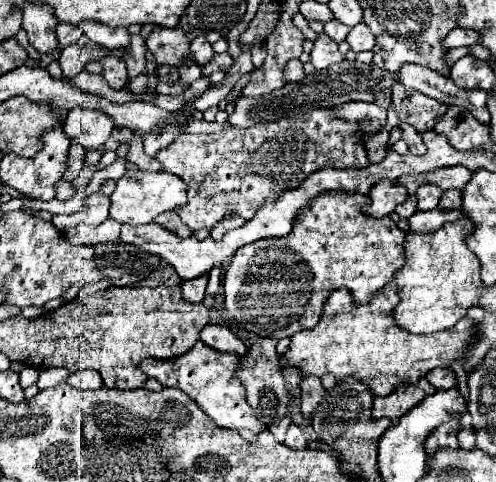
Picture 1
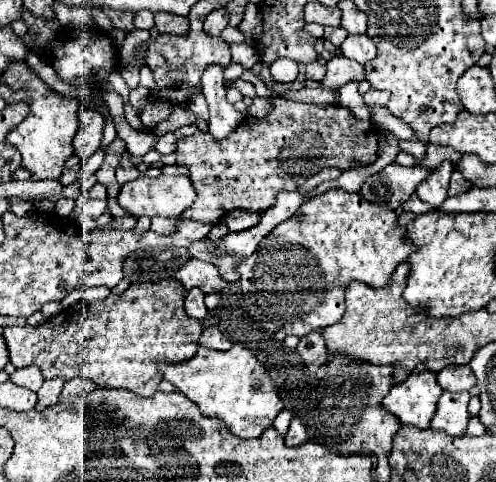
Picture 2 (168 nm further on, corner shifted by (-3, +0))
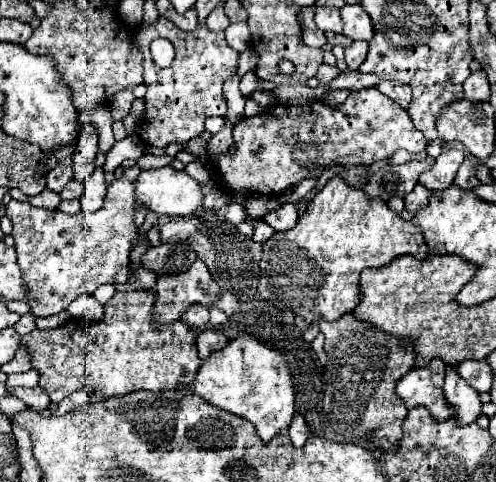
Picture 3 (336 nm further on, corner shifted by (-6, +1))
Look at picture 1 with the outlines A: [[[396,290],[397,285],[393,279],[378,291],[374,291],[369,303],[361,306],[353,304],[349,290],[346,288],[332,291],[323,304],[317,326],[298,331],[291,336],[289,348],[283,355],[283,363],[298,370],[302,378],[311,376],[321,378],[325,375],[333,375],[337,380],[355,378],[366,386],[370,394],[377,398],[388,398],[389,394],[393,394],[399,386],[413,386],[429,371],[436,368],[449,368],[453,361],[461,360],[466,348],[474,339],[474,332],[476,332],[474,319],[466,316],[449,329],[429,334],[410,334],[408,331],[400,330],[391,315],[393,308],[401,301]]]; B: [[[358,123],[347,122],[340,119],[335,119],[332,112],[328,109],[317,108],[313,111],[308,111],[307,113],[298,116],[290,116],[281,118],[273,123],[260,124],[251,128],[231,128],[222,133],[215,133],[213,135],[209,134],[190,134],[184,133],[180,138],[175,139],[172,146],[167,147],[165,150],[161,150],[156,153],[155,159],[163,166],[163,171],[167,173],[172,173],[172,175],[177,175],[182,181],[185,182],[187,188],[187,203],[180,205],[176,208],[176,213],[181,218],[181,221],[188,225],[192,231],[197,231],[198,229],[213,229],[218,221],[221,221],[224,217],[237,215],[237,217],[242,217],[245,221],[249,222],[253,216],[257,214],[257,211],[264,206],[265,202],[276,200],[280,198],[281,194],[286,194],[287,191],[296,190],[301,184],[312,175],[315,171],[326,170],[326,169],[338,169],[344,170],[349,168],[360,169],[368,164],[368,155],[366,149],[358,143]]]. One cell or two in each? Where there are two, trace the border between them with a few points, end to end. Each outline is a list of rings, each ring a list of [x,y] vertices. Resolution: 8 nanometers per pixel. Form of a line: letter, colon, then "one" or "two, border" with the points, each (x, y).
A: one
B: one

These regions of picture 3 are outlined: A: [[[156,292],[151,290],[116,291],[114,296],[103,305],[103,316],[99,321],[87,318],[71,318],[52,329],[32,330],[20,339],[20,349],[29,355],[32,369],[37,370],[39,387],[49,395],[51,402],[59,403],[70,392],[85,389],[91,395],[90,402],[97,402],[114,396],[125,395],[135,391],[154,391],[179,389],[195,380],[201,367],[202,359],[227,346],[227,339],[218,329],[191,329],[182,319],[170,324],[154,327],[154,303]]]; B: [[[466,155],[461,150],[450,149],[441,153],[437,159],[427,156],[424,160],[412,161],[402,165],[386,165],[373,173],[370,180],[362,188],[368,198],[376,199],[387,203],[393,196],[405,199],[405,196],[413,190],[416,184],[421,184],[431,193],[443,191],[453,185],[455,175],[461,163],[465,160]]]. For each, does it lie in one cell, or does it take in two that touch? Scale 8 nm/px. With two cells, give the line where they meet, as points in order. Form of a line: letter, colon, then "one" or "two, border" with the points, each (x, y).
A: two, border (198, 332), (195, 338), (195, 349), (201, 359)
B: two, border (435, 159), (431, 167), (418, 177), (418, 182)

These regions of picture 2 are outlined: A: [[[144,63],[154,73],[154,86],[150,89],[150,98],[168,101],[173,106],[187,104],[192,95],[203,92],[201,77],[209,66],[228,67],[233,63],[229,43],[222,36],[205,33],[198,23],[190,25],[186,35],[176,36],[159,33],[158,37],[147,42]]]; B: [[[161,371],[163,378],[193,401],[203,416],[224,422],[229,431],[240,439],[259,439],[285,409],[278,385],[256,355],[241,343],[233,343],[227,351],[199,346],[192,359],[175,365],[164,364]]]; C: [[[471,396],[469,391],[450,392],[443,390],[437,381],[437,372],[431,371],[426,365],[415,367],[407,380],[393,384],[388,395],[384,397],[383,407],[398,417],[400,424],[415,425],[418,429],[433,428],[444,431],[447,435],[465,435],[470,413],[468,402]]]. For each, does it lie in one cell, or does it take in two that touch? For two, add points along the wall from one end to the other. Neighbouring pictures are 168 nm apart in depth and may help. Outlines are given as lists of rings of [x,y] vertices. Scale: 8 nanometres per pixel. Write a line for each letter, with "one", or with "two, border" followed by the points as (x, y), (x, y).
A: one
B: one
C: two, border (443, 390), (437, 398), (436, 409), (430, 422), (431, 427)

